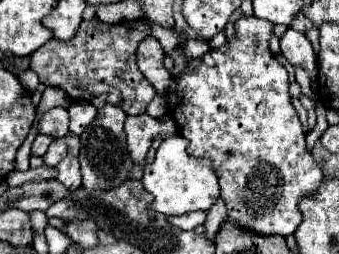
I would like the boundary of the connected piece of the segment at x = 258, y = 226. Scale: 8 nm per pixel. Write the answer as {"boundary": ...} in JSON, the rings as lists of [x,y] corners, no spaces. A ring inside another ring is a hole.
{"boundary":[[[256,16],[240,18],[234,24],[234,38],[228,38],[222,48],[212,48],[200,58],[188,58],[184,50],[184,42],[188,40],[186,34],[182,30],[178,32],[176,26],[172,30],[178,36],[176,52],[186,62],[184,70],[172,76],[172,82],[166,90],[166,114],[176,122],[178,132],[188,138],[186,152],[194,158],[208,158],[212,162],[212,168],[220,178],[220,190],[228,208],[228,220],[252,232],[280,236],[294,234],[300,224],[298,202],[306,196],[316,194],[322,184],[322,170],[306,150],[304,130],[286,90],[286,68],[274,58],[268,48],[274,24]]]}

